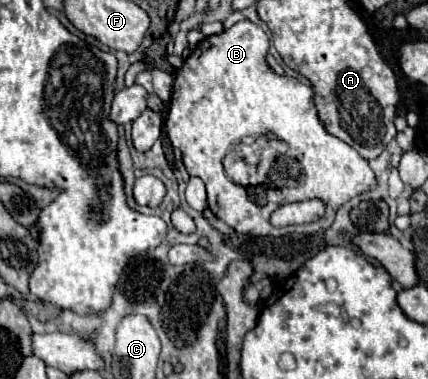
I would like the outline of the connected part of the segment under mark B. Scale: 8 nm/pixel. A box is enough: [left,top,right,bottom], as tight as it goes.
[166,20,376,236]

